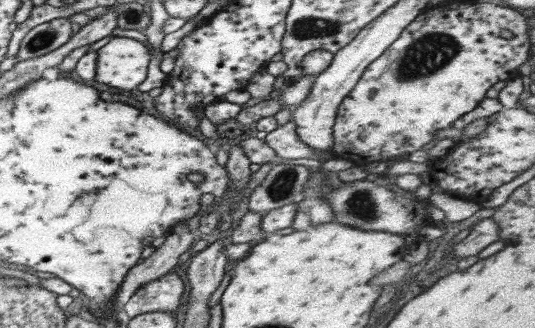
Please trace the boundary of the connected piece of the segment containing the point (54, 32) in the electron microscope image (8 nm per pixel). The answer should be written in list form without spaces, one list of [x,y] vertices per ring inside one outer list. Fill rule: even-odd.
[[[55,18],[39,24],[22,39],[17,56],[21,61],[44,56],[67,43],[76,28],[68,18]]]

